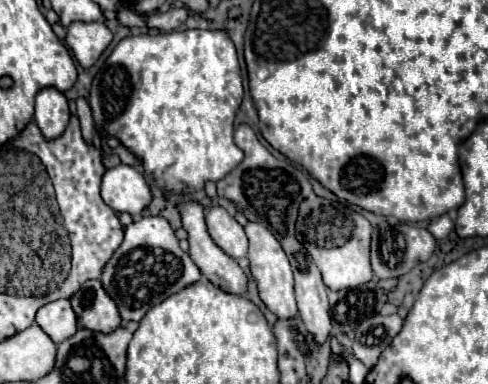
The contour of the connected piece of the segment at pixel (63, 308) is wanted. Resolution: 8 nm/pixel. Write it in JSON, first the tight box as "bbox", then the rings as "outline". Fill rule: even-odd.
{"bbox":[36,299,78,345],"outline":[[[60,299],[60,301],[40,307],[36,313],[36,325],[56,345],[60,345],[62,341],[66,341],[66,337],[72,337],[78,331],[76,315],[74,315],[68,299]]]}

